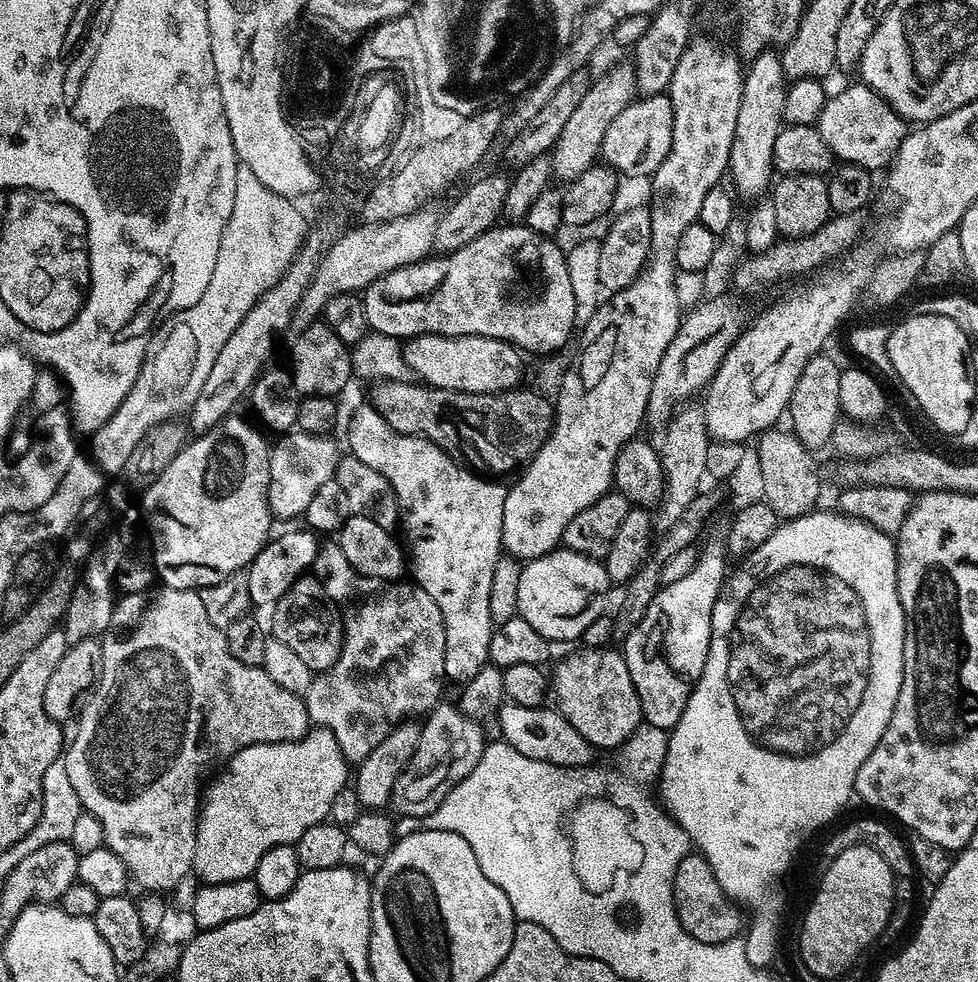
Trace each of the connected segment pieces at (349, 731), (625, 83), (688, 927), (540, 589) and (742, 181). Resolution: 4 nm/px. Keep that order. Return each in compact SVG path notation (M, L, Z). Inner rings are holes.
M336 542L321 543L314 572L326 594L339 607L344 621L344 645L334 666L313 675L310 690L303 696L304 705L309 721L315 727L328 728L344 757L349 762L359 762L374 750L374 746L378 746L378 742L387 738L396 725L405 723L409 718L423 717L441 703L440 691L446 685L446 630L442 610L438 610L438 602L434 602L426 590L417 588L415 583L395 584L356 572L354 566L346 562L346 554L342 554Z
M631 63L616 64L609 72L597 75L593 79L590 90L586 90L581 104L574 109L574 115L566 121L566 126L550 153L552 170L557 181L577 180L586 169L597 163L602 138L606 138L610 122L614 122L614 118L618 118L618 114L622 114L622 110L626 110L626 106L637 99L637 96L636 70Z
M689 854L678 862L678 874L674 874L674 906L678 922L686 934L698 938L698 942L728 944L741 935L741 909L725 894L722 886L718 886L718 878L714 878L714 870L710 870L704 856Z
M560 546L544 556L527 561L521 567L518 578L518 614L550 642L579 641L584 635L586 626L590 626L594 618L605 615L604 603L608 600L608 588L610 589L610 581L601 561L595 560L593 556L575 552L572 548Z
M775 51L761 52L751 57L744 72L742 102L738 106L738 126L734 126L734 142L730 146L727 175L737 197L760 198L769 191L774 180L772 147L784 124L786 106L786 77L782 62ZM764 192L764 193L763 193Z

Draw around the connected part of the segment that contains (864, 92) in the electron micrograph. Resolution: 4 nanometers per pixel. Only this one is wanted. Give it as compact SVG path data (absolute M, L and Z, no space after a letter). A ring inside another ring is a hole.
M863 82L855 83L842 89L837 96L829 95L825 99L814 127L837 161L869 170L887 169L904 141L906 121L874 89Z

